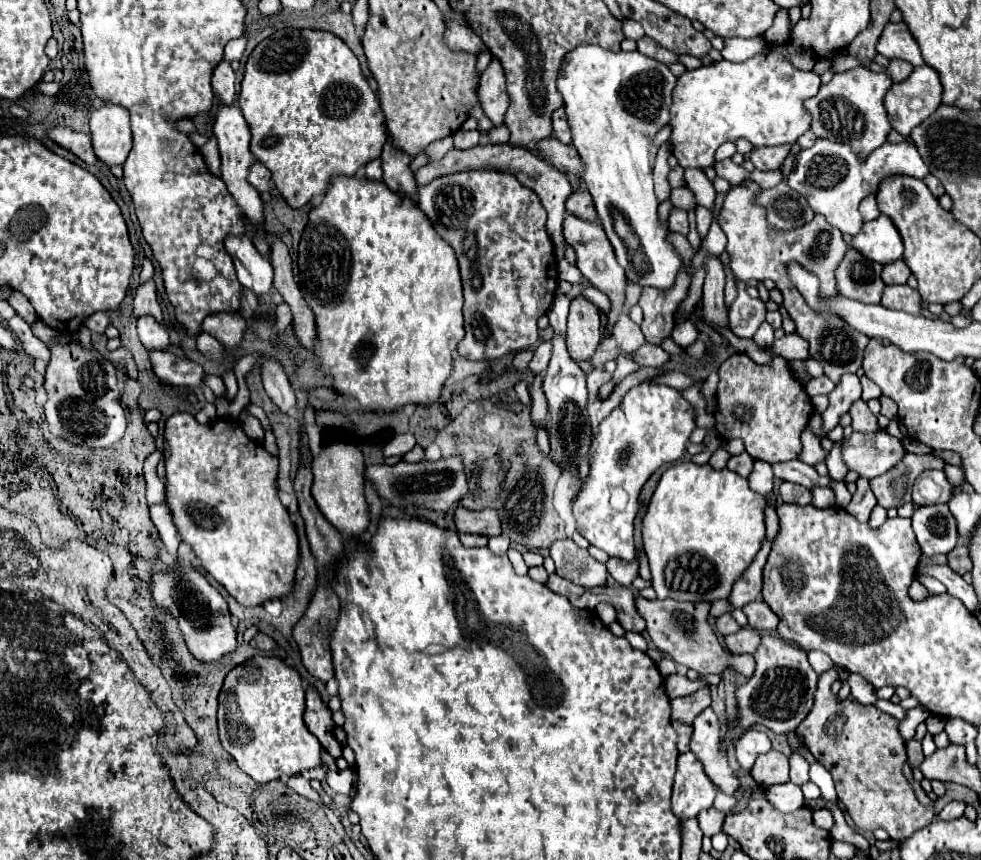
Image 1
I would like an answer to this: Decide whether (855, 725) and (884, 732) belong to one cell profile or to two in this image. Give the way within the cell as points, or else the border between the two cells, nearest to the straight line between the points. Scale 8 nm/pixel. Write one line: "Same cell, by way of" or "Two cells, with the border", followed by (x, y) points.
Same cell, by way of (869, 739), (883, 729)

